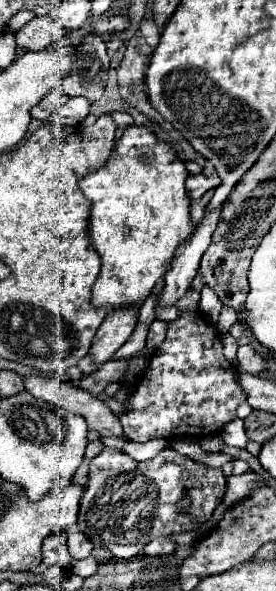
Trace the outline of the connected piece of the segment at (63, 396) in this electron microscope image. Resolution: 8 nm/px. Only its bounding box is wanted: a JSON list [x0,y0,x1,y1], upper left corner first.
[26,377,124,437]

